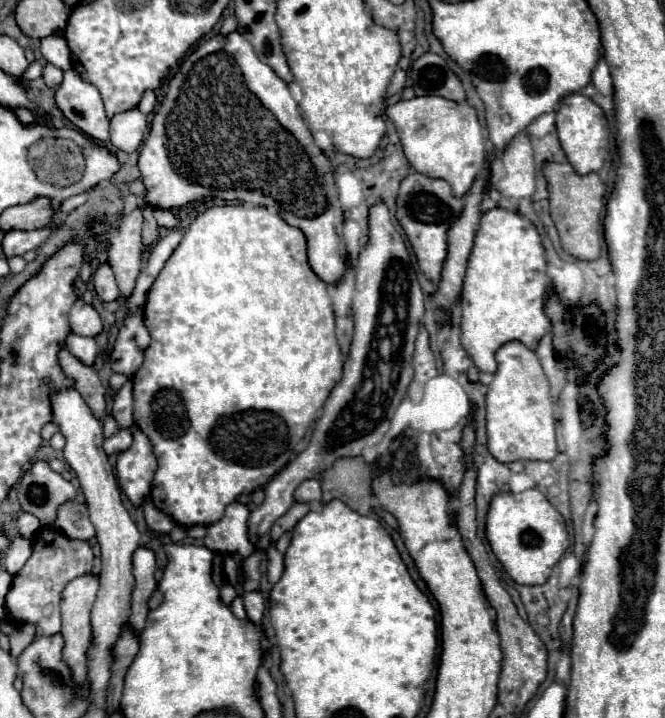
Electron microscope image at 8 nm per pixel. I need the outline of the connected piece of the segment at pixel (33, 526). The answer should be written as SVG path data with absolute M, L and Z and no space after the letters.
M23 512L23 514L19 516L17 524L15 524L15 530L21 532L25 538L33 538L35 532L39 532L39 528L41 528L41 522L37 520L37 516L33 516L33 514L29 514L29 512Z

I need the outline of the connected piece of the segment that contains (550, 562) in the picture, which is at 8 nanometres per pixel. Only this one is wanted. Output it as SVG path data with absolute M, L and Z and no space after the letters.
M537 488L519 494L505 492L493 496L487 512L485 536L491 544L493 554L503 564L507 574L517 584L527 586L545 584L551 574L551 568L569 548L569 534L563 516L549 504L545 494L541 494Z

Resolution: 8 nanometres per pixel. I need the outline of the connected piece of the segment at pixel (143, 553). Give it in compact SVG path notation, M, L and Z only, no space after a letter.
M139 548L133 554L133 576L137 580L137 588L133 590L133 612L129 618L129 628L135 634L141 634L147 620L147 600L151 592L157 588L155 580L155 556L147 548Z

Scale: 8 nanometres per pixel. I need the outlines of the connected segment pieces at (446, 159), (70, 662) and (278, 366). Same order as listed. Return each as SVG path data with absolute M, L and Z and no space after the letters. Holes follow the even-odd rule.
M421 96L389 106L387 116L399 132L409 164L429 178L449 182L455 196L465 196L469 184L473 184L473 176L485 164L487 132L481 128L475 108L467 102L453 102L441 96Z
M89 574L89 576L79 576L75 580L71 580L65 590L61 592L61 636L65 640L63 646L63 662L69 666L71 674L73 674L73 682L81 684L87 678L87 664L85 664L85 652L89 648L89 640L91 640L91 608L95 602L99 590L99 580Z
M249 204L213 206L201 212L191 222L191 226L185 230L183 240L165 262L163 270L159 272L147 294L143 320L151 334L151 344L143 352L145 360L133 376L133 410L135 424L151 440L153 454L157 458L151 502L179 526L209 526L223 518L225 508L235 502L239 494L251 494L257 488L265 486L279 470L283 470L283 466L291 462L297 442L305 436L307 428L317 416L317 410L325 404L329 392L333 390L333 384L341 380L343 354L335 338L335 314L331 298L327 294L327 284L321 282L307 264L305 234L299 228L293 228L285 220L281 220L277 212L271 212L265 206ZM249 420L265 420L265 424L261 424L261 428L253 428Z

